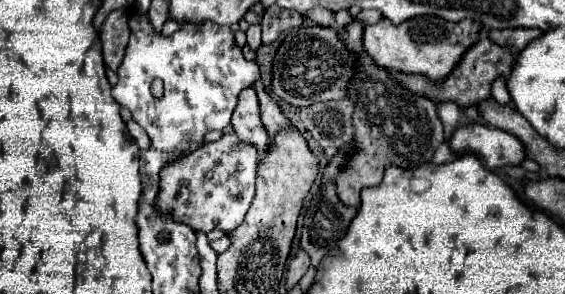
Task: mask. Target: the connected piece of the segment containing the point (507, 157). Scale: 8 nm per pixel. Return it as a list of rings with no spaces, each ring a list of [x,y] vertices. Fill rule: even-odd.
[[[470,126],[460,128],[450,138],[452,150],[472,150],[480,154],[488,168],[498,166],[518,166],[526,160],[526,150],[518,138],[498,128],[488,126]]]

